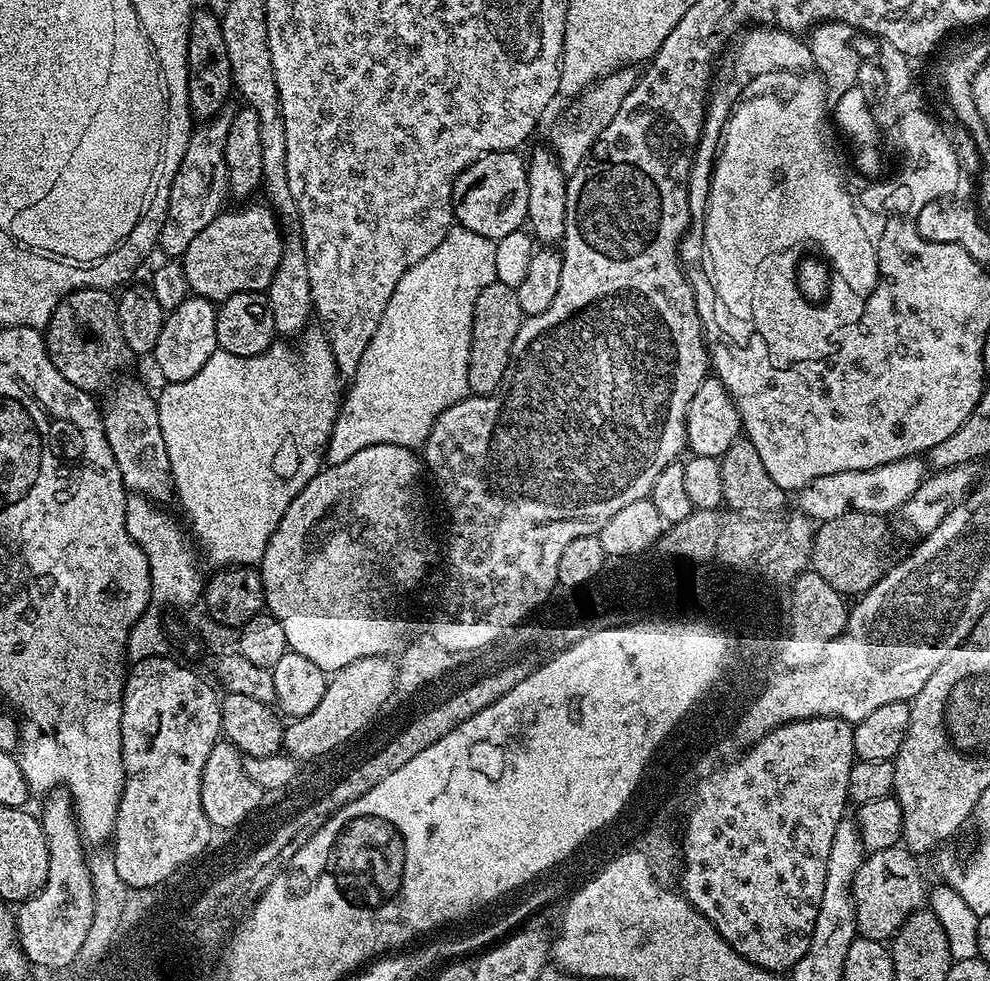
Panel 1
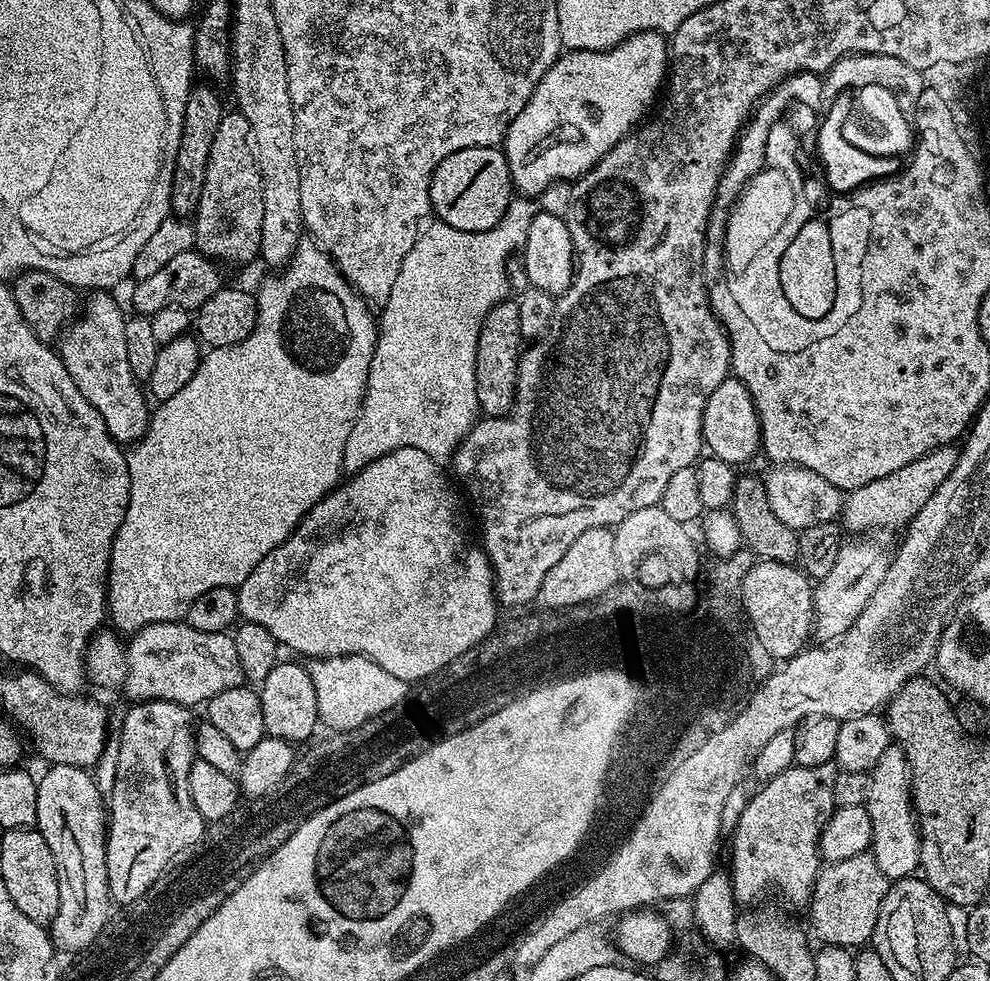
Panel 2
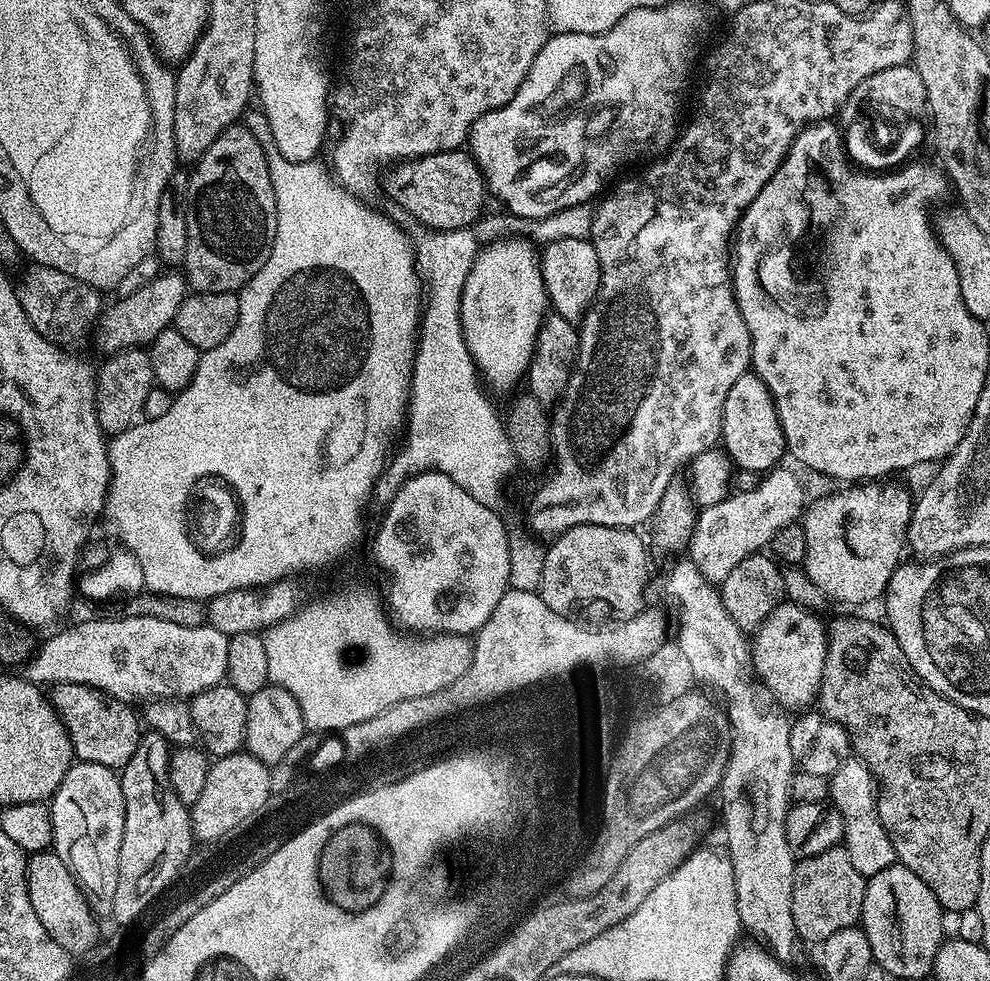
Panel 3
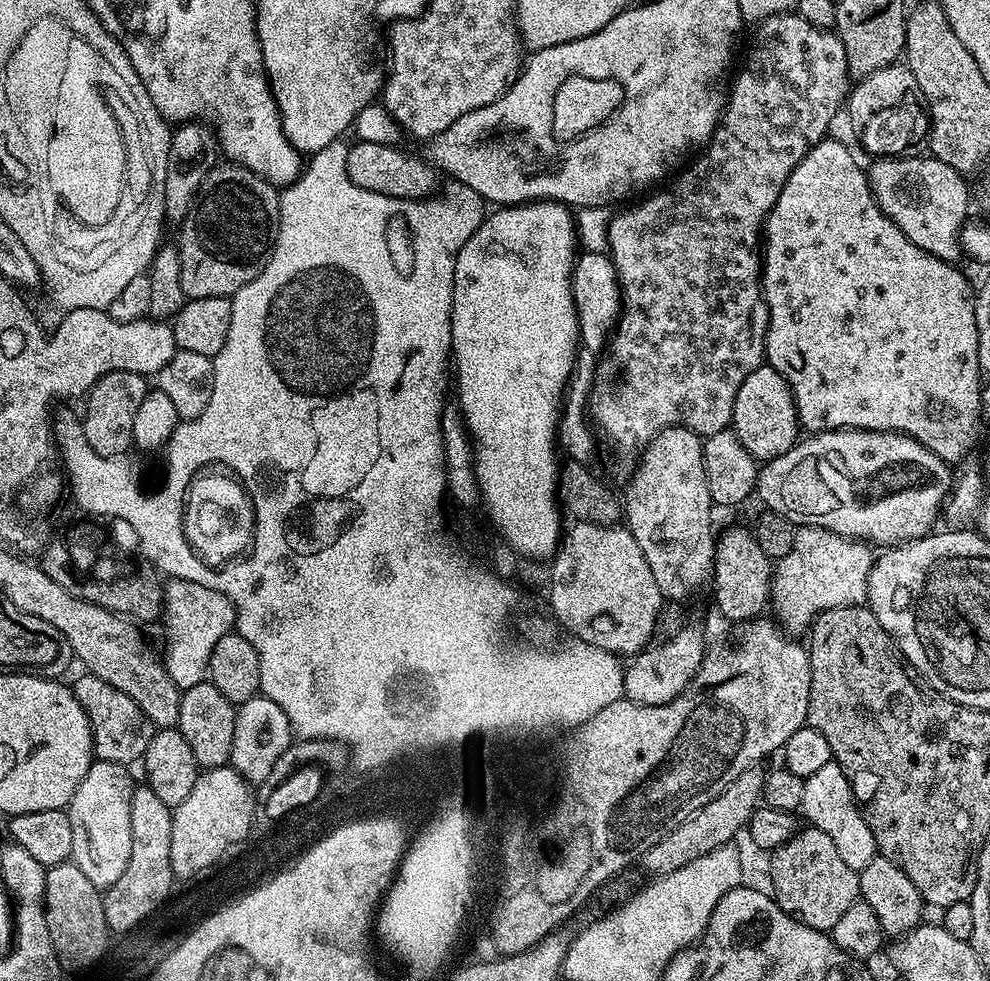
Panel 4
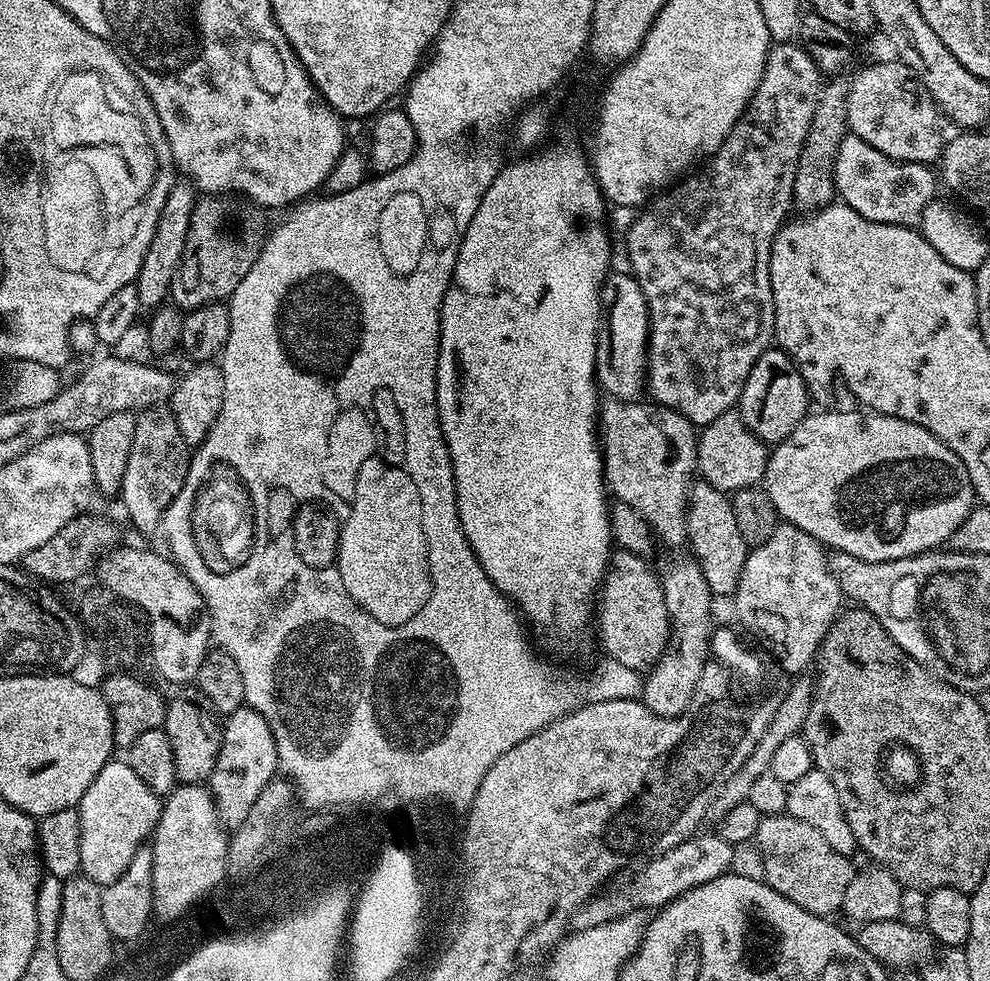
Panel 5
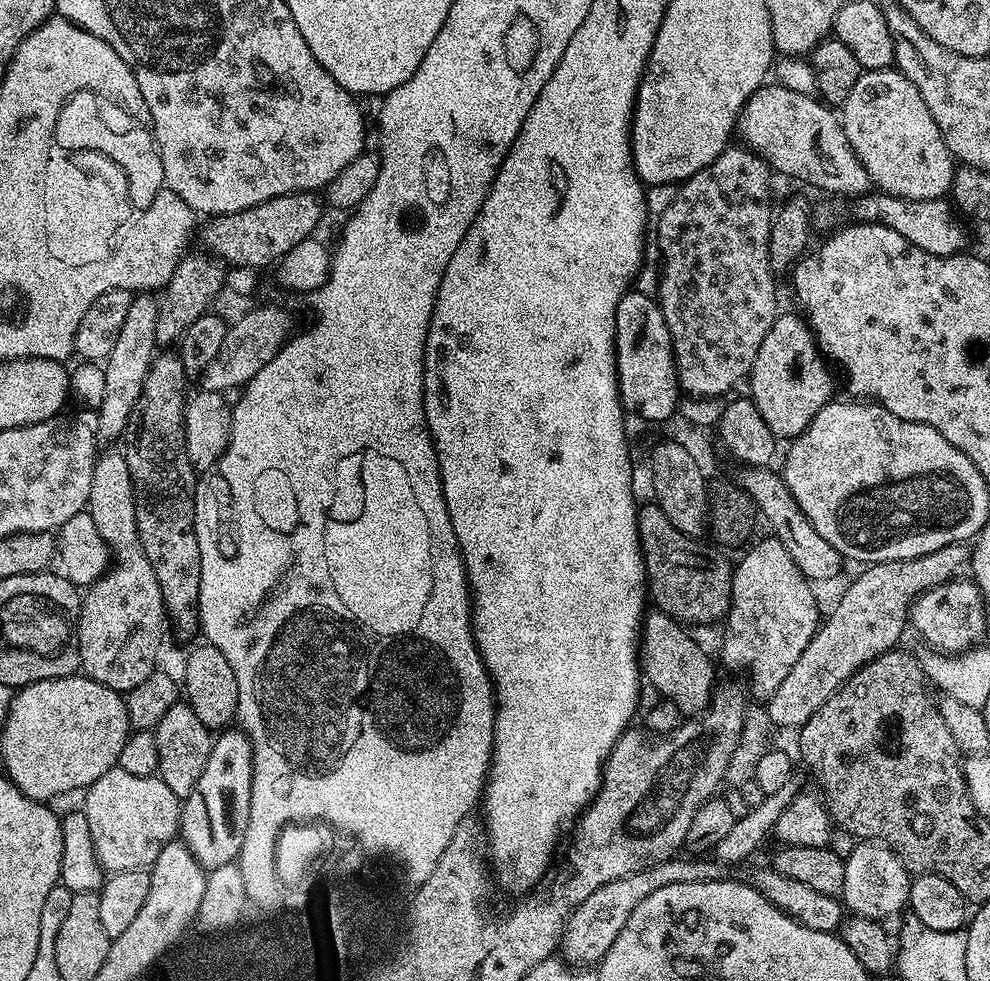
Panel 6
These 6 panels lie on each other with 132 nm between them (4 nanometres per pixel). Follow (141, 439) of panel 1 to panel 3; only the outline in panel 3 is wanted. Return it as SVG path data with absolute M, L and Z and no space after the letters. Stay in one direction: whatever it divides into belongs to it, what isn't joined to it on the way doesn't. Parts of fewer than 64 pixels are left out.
M35 262L29 265L16 288L16 296L22 302L22 310L26 310L26 318L30 318L34 330L38 330L42 338L65 350L72 350L91 332L93 335L102 316L102 292L57 268Z

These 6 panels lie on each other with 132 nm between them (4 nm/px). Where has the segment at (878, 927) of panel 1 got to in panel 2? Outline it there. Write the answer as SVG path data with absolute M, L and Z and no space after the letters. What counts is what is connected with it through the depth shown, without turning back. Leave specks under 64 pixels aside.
M868 852L842 862L825 863L814 882L812 903L806 908L806 912L812 915L814 936L816 931L817 938L825 945L836 944L849 950L867 945L874 934L879 907L889 885L888 876L878 870L878 862Z

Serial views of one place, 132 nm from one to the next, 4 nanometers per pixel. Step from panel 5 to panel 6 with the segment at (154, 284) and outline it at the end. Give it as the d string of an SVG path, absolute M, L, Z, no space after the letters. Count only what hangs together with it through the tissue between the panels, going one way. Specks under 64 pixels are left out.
M151 291L133 295L130 310L126 310L126 318L122 321L122 330L110 350L110 354L103 361L102 367L105 374L105 397L98 407L94 428L99 439L116 440L124 432L124 427L129 427L134 416L134 409L144 395L144 383L148 367L152 358L158 351L156 331L158 330L159 299Z

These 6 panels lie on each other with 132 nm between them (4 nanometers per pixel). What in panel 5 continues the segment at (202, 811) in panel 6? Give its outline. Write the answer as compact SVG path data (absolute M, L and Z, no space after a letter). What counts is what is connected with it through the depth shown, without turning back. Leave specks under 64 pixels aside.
M245 706L226 717L222 724L222 746L210 781L212 799L225 829L235 830L245 821L262 788L277 775L279 762L274 734L270 734L270 726L266 726L266 718L258 710Z

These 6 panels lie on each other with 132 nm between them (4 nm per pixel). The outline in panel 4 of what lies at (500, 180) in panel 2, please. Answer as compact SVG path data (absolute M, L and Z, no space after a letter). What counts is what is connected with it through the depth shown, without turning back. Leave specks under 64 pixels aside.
M357 139L356 145L348 152L348 161L342 167L348 171L348 177L354 186L362 186L367 192L386 194L403 200L419 200L433 195L436 188L437 169L419 155L411 156L403 152L403 147L379 144L369 140Z

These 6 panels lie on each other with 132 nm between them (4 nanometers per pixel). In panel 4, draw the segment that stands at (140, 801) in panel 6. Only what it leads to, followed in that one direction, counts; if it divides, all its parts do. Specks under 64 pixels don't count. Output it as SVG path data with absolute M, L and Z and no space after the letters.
M93 759L90 770L86 770L86 778L82 778L78 790L74 790L74 798L66 809L70 818L70 831L74 834L74 850L72 851L71 863L76 864L78 870L82 870L82 874L86 874L86 878L90 878L90 882L94 882L94 886L101 890L107 890L110 886L114 886L114 882L118 882L118 878L122 878L122 874L126 870L126 862L130 862L130 842L132 841L132 835L130 834L130 802L132 801L134 781L132 781L132 776L128 772L131 771L123 764Z

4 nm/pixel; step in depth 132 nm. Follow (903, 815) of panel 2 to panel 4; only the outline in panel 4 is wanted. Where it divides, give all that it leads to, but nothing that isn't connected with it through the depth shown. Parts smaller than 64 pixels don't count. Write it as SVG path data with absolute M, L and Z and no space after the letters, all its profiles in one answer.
M835 760L826 762L826 766L821 766L814 774L804 777L802 802L798 812L801 817L804 815L808 819L805 821L811 827L822 830L822 834L829 836L842 862L846 862L850 870L859 874L878 855L874 834L866 822L861 805L856 802L856 795L852 793L852 781L846 778L842 766L838 766Z

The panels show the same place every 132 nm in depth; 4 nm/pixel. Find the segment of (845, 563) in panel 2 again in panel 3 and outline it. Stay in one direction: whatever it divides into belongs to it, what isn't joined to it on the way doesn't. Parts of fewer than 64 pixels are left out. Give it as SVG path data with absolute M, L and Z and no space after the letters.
M782 602L761 622L759 628L755 629L750 640L752 667L756 669L758 679L771 690L780 707L785 710L811 709L817 703L820 694L820 683L828 653L828 633L825 621L820 621L816 616L819 615L811 608L803 608L791 602Z

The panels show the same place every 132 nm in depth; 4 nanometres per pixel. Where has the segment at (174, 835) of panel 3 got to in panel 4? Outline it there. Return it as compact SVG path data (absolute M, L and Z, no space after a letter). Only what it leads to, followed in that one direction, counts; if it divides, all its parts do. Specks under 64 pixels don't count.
M136 786L130 802L130 862L114 886L103 893L104 913L109 933L114 928L134 927L144 913L156 904L168 887L168 818L172 809L147 786Z

